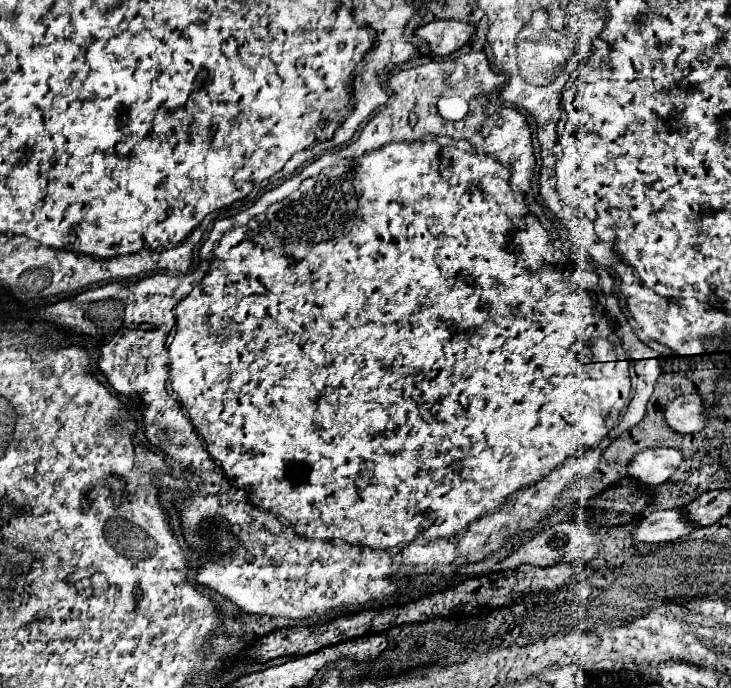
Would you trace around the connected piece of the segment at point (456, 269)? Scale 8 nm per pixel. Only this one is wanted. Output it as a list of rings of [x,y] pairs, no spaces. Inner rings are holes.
[[[470,52],[470,54],[458,56],[458,58],[448,58],[448,60],[438,60],[438,62],[434,60],[434,62],[428,62],[428,64],[424,64],[424,66],[416,66],[416,68],[399,70],[398,72],[395,71],[394,74],[392,74],[392,78],[390,78],[390,88],[394,90],[392,96],[420,96],[420,112],[410,112],[410,114],[408,114],[408,119],[412,119],[408,120],[408,124],[410,124],[414,130],[416,130],[416,128],[420,130],[420,140],[418,140],[418,138],[414,138],[412,142],[398,142],[398,140],[396,140],[396,142],[388,142],[388,144],[384,144],[384,146],[380,146],[380,148],[376,148],[376,150],[370,150],[369,121],[363,128],[363,131],[361,131],[360,137],[356,140],[357,142],[360,142],[360,146],[368,146],[368,150],[362,152],[360,158],[346,158],[346,160],[340,160],[336,166],[332,166],[332,168],[320,172],[320,174],[314,176],[314,178],[304,180],[302,186],[300,186],[296,192],[292,192],[288,198],[284,198],[282,202],[272,204],[272,202],[278,198],[278,192],[276,192],[276,190],[282,188],[282,186],[288,182],[288,180],[286,180],[271,191],[266,192],[250,208],[241,211],[234,216],[216,221],[213,230],[210,232],[209,238],[202,244],[199,251],[199,257],[202,261],[209,261],[211,257],[212,260],[210,260],[210,270],[208,270],[208,274],[202,278],[202,282],[200,282],[198,286],[194,286],[196,280],[184,280],[184,276],[154,274],[154,276],[148,276],[148,278],[138,280],[138,282],[134,282],[134,284],[128,284],[128,286],[124,288],[126,298],[122,298],[122,284],[116,284],[116,282],[114,282],[114,284],[104,284],[104,286],[100,286],[100,288],[92,288],[92,290],[86,290],[86,292],[80,292],[80,294],[74,296],[74,298],[62,300],[54,304],[57,306],[56,309],[54,309],[54,305],[48,305],[43,308],[34,309],[31,315],[29,311],[28,316],[30,319],[33,318],[34,320],[52,322],[56,324],[61,331],[71,331],[71,333],[79,335],[79,337],[92,336],[96,344],[104,346],[104,348],[102,348],[102,356],[100,356],[100,362],[104,364],[104,368],[100,368],[100,370],[106,374],[108,382],[112,384],[112,388],[114,388],[116,392],[120,392],[120,394],[124,394],[124,396],[128,396],[128,398],[136,398],[136,400],[142,402],[142,414],[144,414],[144,424],[146,424],[146,436],[148,436],[148,440],[150,440],[154,446],[158,446],[160,450],[164,450],[164,452],[170,454],[174,460],[178,460],[180,464],[184,464],[186,468],[190,468],[192,472],[196,472],[196,474],[202,478],[202,482],[198,484],[200,492],[198,492],[194,498],[190,498],[190,500],[186,500],[184,504],[180,504],[182,526],[184,526],[184,534],[186,534],[188,544],[190,544],[190,546],[196,546],[198,550],[204,550],[206,544],[208,544],[208,540],[202,540],[200,534],[198,534],[198,526],[200,526],[202,518],[224,518],[224,520],[228,520],[228,522],[220,522],[220,524],[222,524],[222,526],[230,526],[230,530],[232,530],[232,532],[236,534],[236,538],[238,538],[238,546],[230,552],[230,556],[226,554],[226,556],[218,556],[218,558],[206,560],[206,562],[202,564],[202,568],[200,568],[196,580],[198,580],[200,584],[210,586],[212,590],[220,592],[222,596],[226,596],[228,600],[232,600],[234,604],[238,604],[238,606],[240,606],[244,612],[248,612],[248,614],[274,616],[274,618],[288,618],[288,620],[296,620],[296,622],[304,622],[304,620],[310,620],[310,618],[318,618],[318,620],[330,622],[330,620],[334,620],[334,616],[344,614],[348,608],[358,608],[358,606],[366,606],[366,604],[370,604],[372,608],[390,606],[390,604],[408,604],[408,602],[416,602],[416,600],[420,600],[422,596],[428,596],[428,594],[432,594],[432,592],[442,592],[442,590],[446,590],[446,588],[450,588],[450,586],[454,586],[454,584],[460,584],[460,582],[464,580],[464,568],[466,568],[468,564],[478,564],[478,562],[486,560],[492,552],[496,552],[496,550],[500,550],[502,546],[506,546],[508,540],[518,538],[518,536],[524,536],[526,532],[530,532],[542,518],[546,520],[546,518],[550,516],[550,512],[554,510],[556,500],[558,500],[558,496],[560,496],[562,490],[566,490],[570,484],[574,484],[576,478],[578,478],[580,474],[594,472],[594,468],[596,468],[596,464],[598,464],[600,458],[592,456],[592,462],[590,462],[590,460],[584,460],[584,458],[570,458],[570,456],[574,456],[574,454],[578,452],[578,448],[580,448],[580,450],[586,450],[586,448],[592,448],[594,444],[598,446],[598,444],[602,442],[602,438],[608,436],[608,432],[612,430],[612,426],[614,426],[614,422],[620,418],[620,414],[624,414],[624,410],[626,410],[624,404],[622,404],[622,406],[620,406],[620,404],[618,404],[618,406],[612,406],[612,404],[608,406],[606,402],[604,402],[604,404],[602,404],[602,402],[598,404],[598,400],[586,400],[586,398],[590,398],[590,396],[582,396],[582,390],[576,390],[576,392],[574,392],[574,388],[564,388],[564,386],[562,386],[562,376],[566,376],[566,366],[572,366],[574,362],[580,362],[580,364],[616,362],[616,360],[630,360],[630,356],[628,356],[628,352],[624,350],[624,346],[622,346],[622,342],[620,342],[620,338],[618,338],[618,334],[616,334],[616,322],[614,322],[614,318],[612,318],[610,314],[608,314],[608,326],[606,326],[606,312],[608,312],[608,310],[606,310],[606,296],[604,296],[602,288],[598,286],[598,274],[596,274],[594,270],[586,270],[586,268],[574,266],[562,252],[558,252],[558,250],[554,248],[552,238],[550,238],[550,232],[548,232],[546,228],[542,228],[540,220],[538,220],[534,214],[532,214],[532,218],[528,218],[528,214],[530,214],[530,205],[528,201],[529,198],[532,198],[530,178],[532,178],[532,168],[534,168],[536,162],[534,162],[532,130],[530,130],[526,118],[524,118],[518,110],[514,110],[514,108],[507,108],[504,106],[495,107],[493,104],[488,103],[484,111],[485,116],[483,116],[482,120],[476,119],[476,123],[475,119],[473,119],[475,115],[472,115],[469,112],[465,118],[464,128],[462,130],[456,130],[454,122],[446,122],[440,115],[437,115],[436,103],[440,96],[454,96],[454,94],[462,94],[464,98],[490,96],[490,94],[494,92],[494,88],[498,88],[500,84],[504,84],[504,76],[494,74],[494,72],[490,70],[490,64],[488,64],[488,58],[486,58],[484,52]],[[468,138],[478,138],[477,152]],[[174,324],[176,324],[176,334],[174,334],[174,340],[172,340],[170,348],[166,348],[166,338],[168,338],[168,332],[172,330]],[[168,376],[170,376],[170,380],[172,380],[172,390],[178,394],[178,398],[180,398],[182,406],[186,408],[186,412],[188,412],[188,416],[190,416],[192,422],[184,416],[180,402],[178,402],[172,394],[168,394]],[[198,434],[206,440],[208,450],[206,450],[206,446],[204,446],[204,442],[200,440]],[[210,456],[216,460],[216,464],[220,464],[220,468],[226,472],[226,476],[222,474],[220,468],[216,468],[216,464],[214,464],[214,460],[212,460]],[[226,478],[234,480],[238,486],[248,486],[248,490],[250,490],[250,492],[246,494],[248,500],[250,500],[254,506],[260,506],[260,508],[268,510],[268,522],[258,522],[258,520],[254,520],[254,518],[256,518],[256,512],[254,512],[256,508],[254,508],[252,504],[246,504],[244,494],[236,492],[234,486],[232,486]],[[276,514],[282,516],[282,518],[286,518],[294,528],[292,528],[290,524],[284,524]]]

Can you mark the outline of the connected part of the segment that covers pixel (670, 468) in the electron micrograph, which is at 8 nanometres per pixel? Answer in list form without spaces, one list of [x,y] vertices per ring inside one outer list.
[[[650,448],[636,454],[628,466],[630,476],[638,478],[642,484],[658,486],[668,482],[668,478],[678,470],[684,454],[674,448]]]

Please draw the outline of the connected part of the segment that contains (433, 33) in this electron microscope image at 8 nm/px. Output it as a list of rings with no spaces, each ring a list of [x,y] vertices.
[[[436,20],[416,30],[420,38],[424,38],[430,50],[438,56],[446,56],[458,48],[462,48],[470,36],[474,34],[476,26],[460,20]]]

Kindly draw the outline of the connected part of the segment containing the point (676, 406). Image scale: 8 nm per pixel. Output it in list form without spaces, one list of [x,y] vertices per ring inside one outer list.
[[[700,394],[678,396],[666,408],[666,422],[672,430],[682,434],[694,434],[708,426],[708,408]]]

